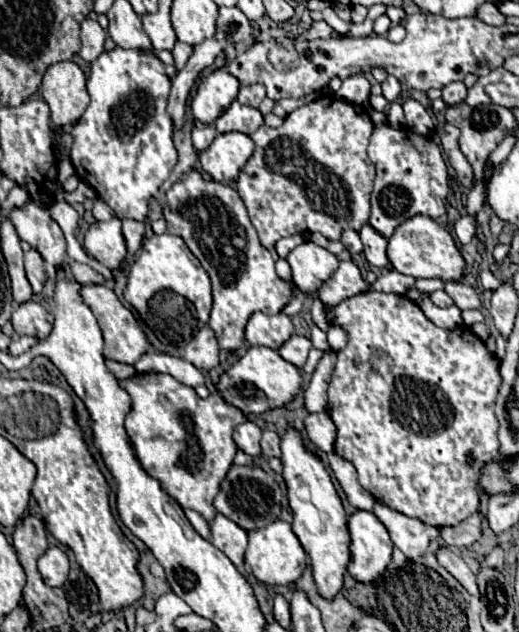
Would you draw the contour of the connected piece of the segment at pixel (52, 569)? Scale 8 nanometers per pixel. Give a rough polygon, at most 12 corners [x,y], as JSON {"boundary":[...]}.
{"boundary":[[59,547],[39,557],[39,573],[47,585],[67,581],[70,562]]}

